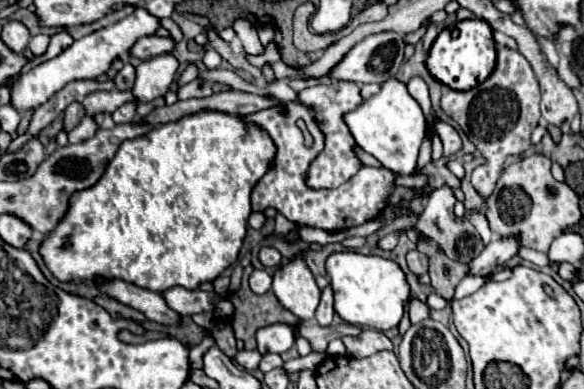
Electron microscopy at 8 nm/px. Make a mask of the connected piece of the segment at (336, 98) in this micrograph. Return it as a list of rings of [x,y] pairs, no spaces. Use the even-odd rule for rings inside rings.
[[[345,80],[331,82],[331,84],[319,84],[319,86],[301,90],[299,100],[313,108],[315,118],[323,122],[323,134],[325,134],[325,150],[311,162],[307,184],[311,188],[337,188],[361,168],[361,162],[353,154],[355,140],[343,122],[343,114],[349,110],[355,110],[363,102],[359,94],[359,86],[353,82],[345,82]]]

